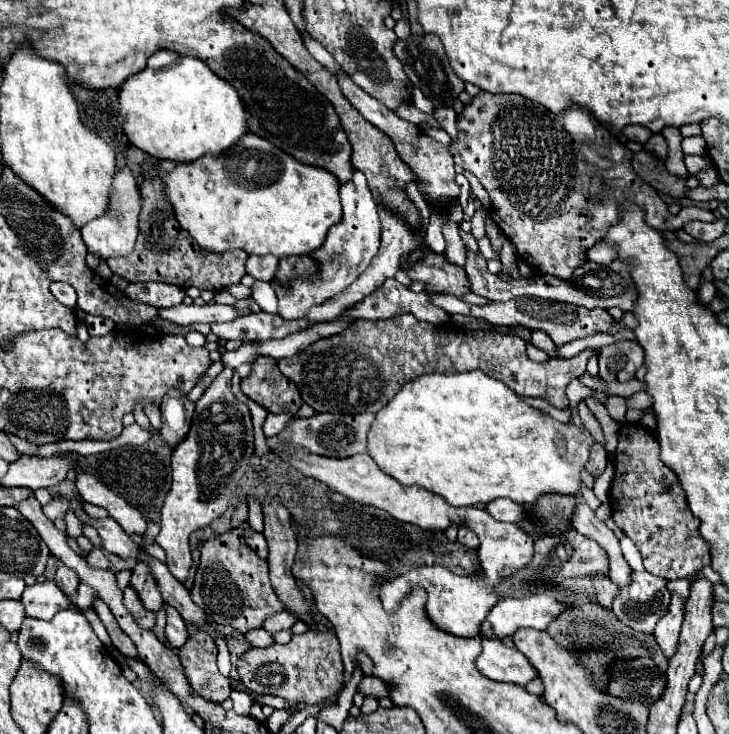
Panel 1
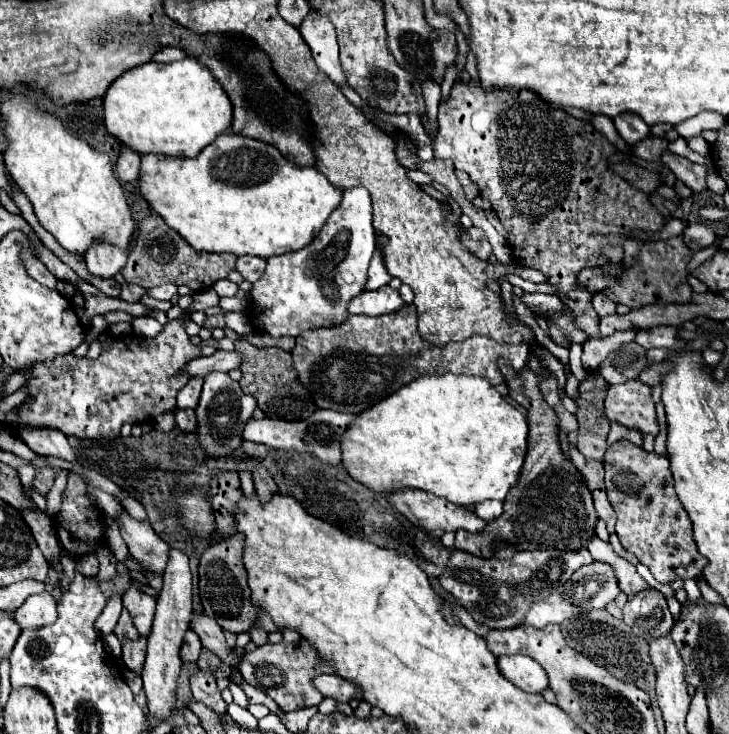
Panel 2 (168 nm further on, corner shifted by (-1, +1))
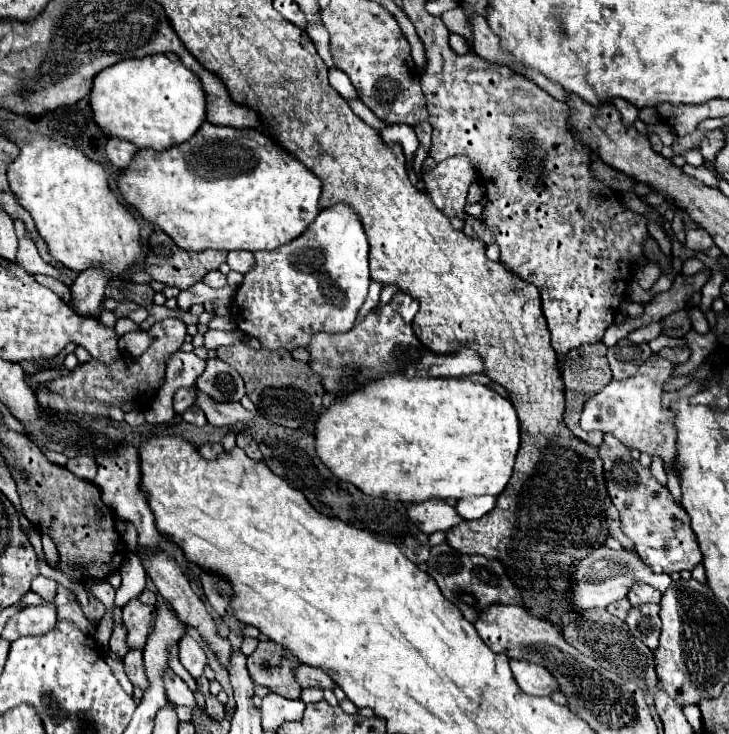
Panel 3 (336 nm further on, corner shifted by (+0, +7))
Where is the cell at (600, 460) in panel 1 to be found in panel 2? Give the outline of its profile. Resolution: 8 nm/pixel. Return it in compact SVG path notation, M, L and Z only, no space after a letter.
M589 370L587 378L579 382L579 396L577 396L577 422L579 422L579 438L577 448L587 458L603 460L607 450L607 434L609 422L601 420L601 408L605 400L605 378L597 370Z

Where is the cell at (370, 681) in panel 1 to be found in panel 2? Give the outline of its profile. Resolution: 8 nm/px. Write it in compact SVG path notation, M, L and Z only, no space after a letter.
M321 674L321 676L313 678L313 686L325 698L333 698L337 702L349 702L351 698L361 698L357 686L353 686L351 682L345 682L343 678L339 678L335 674Z

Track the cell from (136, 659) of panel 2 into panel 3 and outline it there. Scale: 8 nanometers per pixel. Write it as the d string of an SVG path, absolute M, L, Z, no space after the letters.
M128 650L126 658L124 658L124 666L126 666L126 674L130 678L130 682L142 690L146 690L148 680L144 674L144 664L142 664L142 650Z

